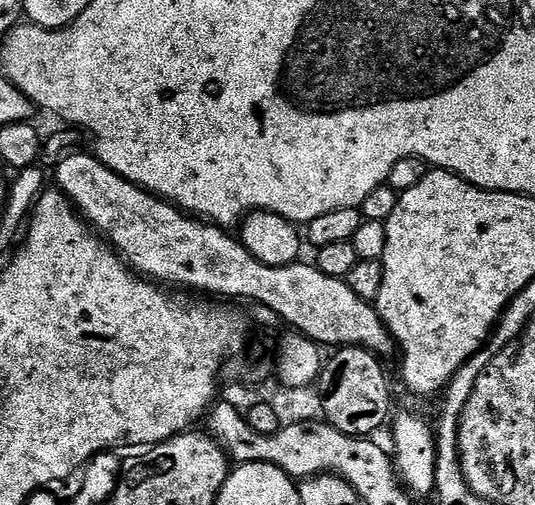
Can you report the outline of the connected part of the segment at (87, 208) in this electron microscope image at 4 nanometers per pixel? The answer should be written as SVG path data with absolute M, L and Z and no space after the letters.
M65 154L59 164L54 167L56 173L55 186L64 192L72 206L84 216L85 220L107 242L113 251L136 272L137 275L155 281L160 285L173 283L176 287L189 287L192 291L209 291L209 296L229 295L232 299L253 299L252 303L272 309L280 321L288 322L293 332L304 335L316 344L328 349L341 347L361 347L373 351L377 357L385 357L394 351L394 340L388 326L380 320L380 314L369 300L358 297L354 289L350 289L347 281L326 277L311 262L297 261L285 267L271 267L254 258L240 242L235 234L215 223L193 217L180 210L175 203L161 199L145 187L126 181L118 173L114 173L95 154Z

